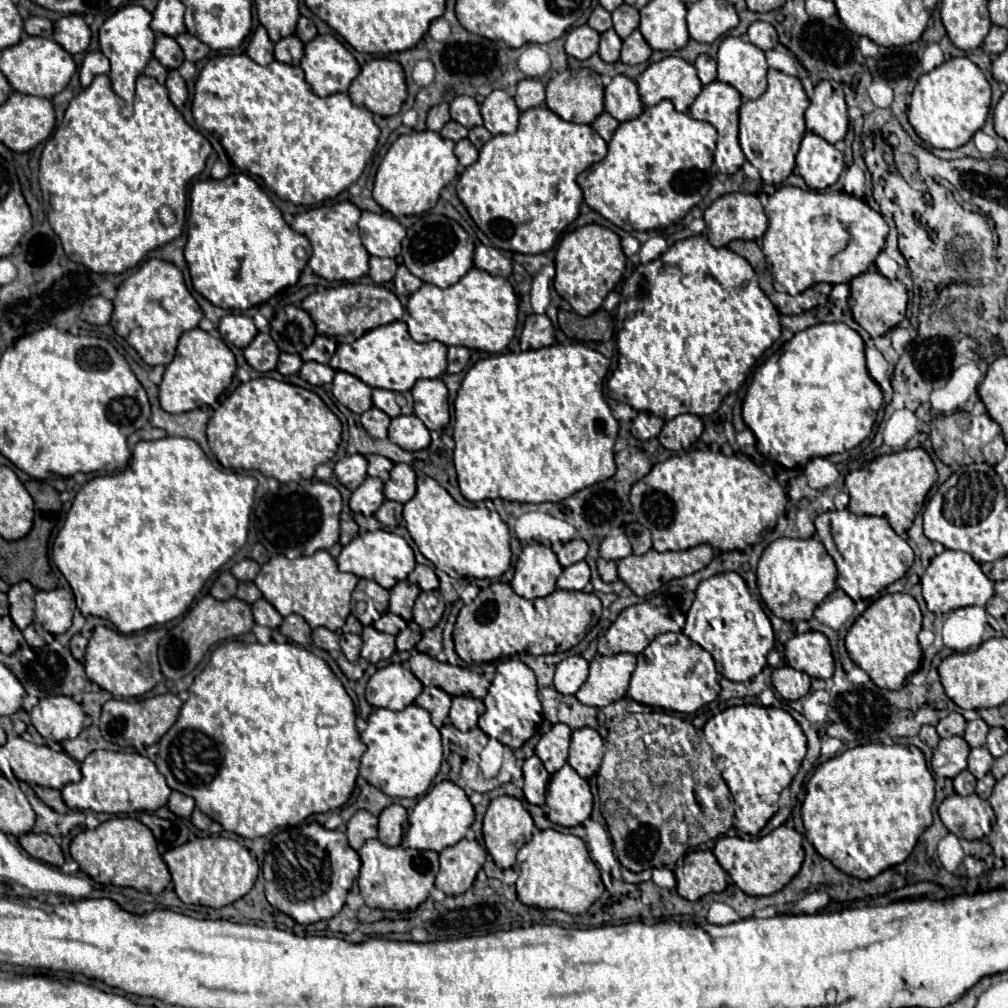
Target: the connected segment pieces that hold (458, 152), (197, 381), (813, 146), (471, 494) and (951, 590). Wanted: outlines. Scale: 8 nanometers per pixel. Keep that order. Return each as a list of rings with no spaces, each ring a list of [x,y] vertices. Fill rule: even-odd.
[[[465,138],[465,140],[459,140],[457,144],[455,144],[455,156],[459,158],[459,164],[461,166],[469,166],[469,164],[473,164],[475,160],[477,160],[477,148]]]
[[[193,328],[179,338],[179,346],[173,362],[165,368],[159,384],[159,402],[165,412],[181,414],[197,408],[199,404],[215,406],[221,394],[229,388],[235,374],[235,356],[221,338],[215,338],[201,328]]]
[[[805,134],[797,152],[797,170],[809,188],[823,190],[835,184],[843,168],[843,152],[823,140],[819,134]]]
[[[553,344],[549,348],[539,348],[539,350],[527,350],[527,352],[507,352],[507,354],[495,354],[489,358],[479,360],[473,364],[473,368],[467,372],[463,378],[457,398],[455,398],[455,426],[453,426],[453,440],[455,440],[455,450],[453,450],[453,462],[457,468],[457,480],[461,494],[471,500],[495,500],[495,498],[505,498],[505,500],[517,500],[517,502],[561,502],[573,492],[579,492],[581,488],[587,488],[595,482],[607,480],[615,472],[615,462],[613,462],[613,444],[617,440],[617,430],[619,422],[613,418],[611,408],[607,406],[603,398],[603,380],[609,370],[609,360],[599,354],[597,350],[591,350],[583,344]]]
[[[945,550],[943,554],[935,556],[925,574],[921,576],[921,586],[927,608],[935,614],[943,614],[963,606],[985,606],[987,600],[995,594],[993,582],[981,572],[981,566],[973,562],[969,554],[957,550]]]

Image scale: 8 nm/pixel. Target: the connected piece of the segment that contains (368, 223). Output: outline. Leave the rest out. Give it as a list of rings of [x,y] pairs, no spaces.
[[[363,212],[359,220],[361,242],[371,256],[395,258],[401,252],[401,240],[405,238],[405,228],[383,214]]]

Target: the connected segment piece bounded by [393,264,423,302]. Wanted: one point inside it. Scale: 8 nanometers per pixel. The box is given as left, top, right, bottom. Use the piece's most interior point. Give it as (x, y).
(405, 283)

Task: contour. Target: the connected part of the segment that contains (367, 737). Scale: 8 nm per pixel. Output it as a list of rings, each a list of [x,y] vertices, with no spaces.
[[[411,704],[401,712],[375,708],[367,720],[367,730],[361,734],[361,742],[367,750],[361,758],[359,774],[393,798],[417,798],[425,794],[441,768],[441,734],[433,726],[429,712],[417,704]]]

